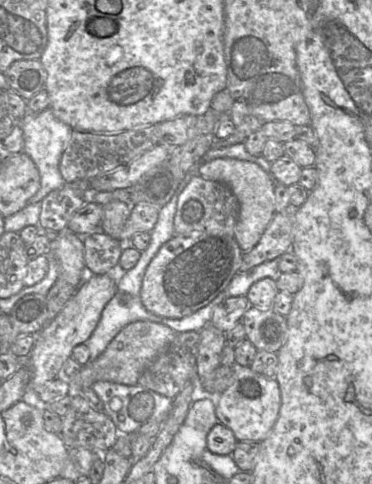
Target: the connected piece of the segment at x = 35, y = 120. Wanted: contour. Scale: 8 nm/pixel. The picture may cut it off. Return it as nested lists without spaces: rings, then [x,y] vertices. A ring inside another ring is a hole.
[[[46,109],[37,114],[26,114],[21,121],[24,135],[24,153],[26,153],[36,164],[40,173],[40,188],[30,199],[29,203],[40,203],[51,191],[65,185],[59,164],[61,157],[67,148],[73,129],[58,120],[51,109]]]

